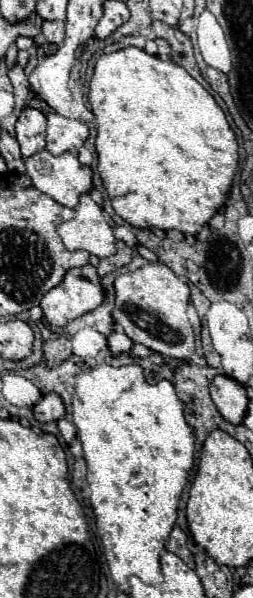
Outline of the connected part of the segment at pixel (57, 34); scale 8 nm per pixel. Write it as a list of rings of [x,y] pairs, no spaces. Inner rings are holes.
[[[43,21],[43,35],[49,43],[61,45],[65,39],[65,21]]]

